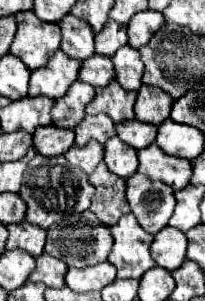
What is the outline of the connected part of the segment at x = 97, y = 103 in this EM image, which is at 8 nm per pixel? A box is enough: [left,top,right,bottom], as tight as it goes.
[86,81,134,123]

